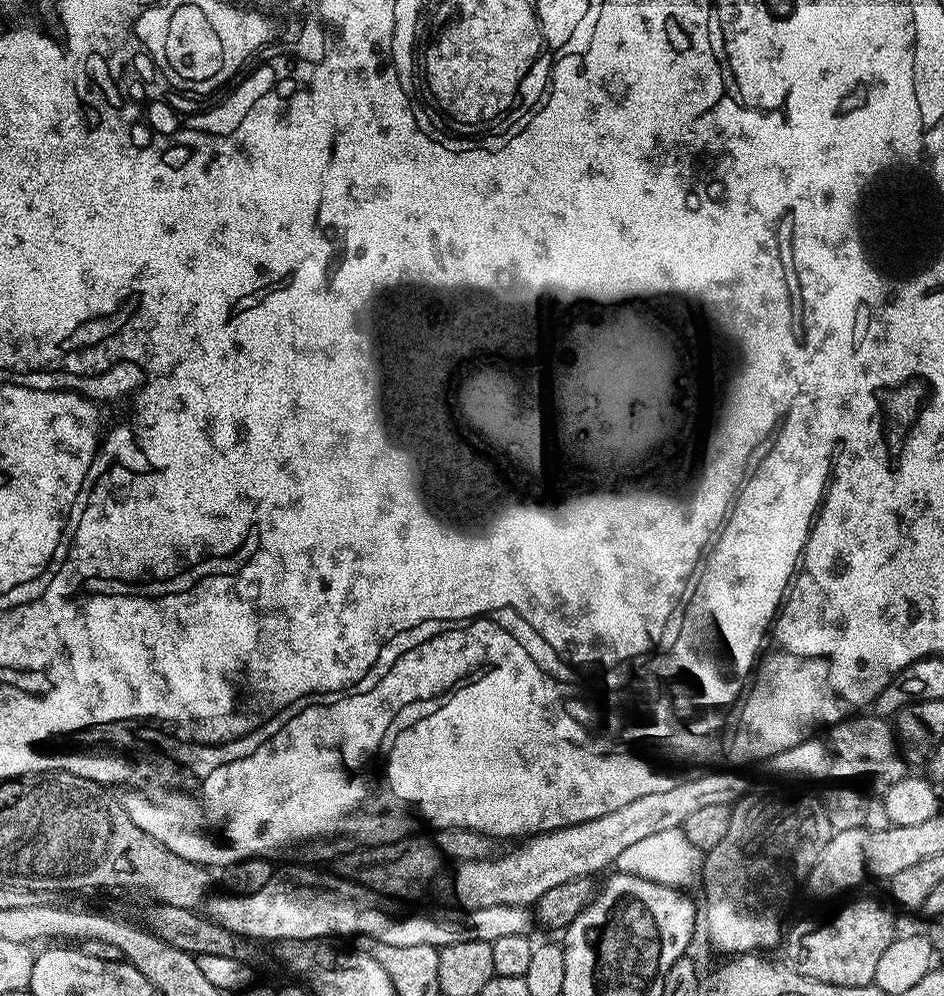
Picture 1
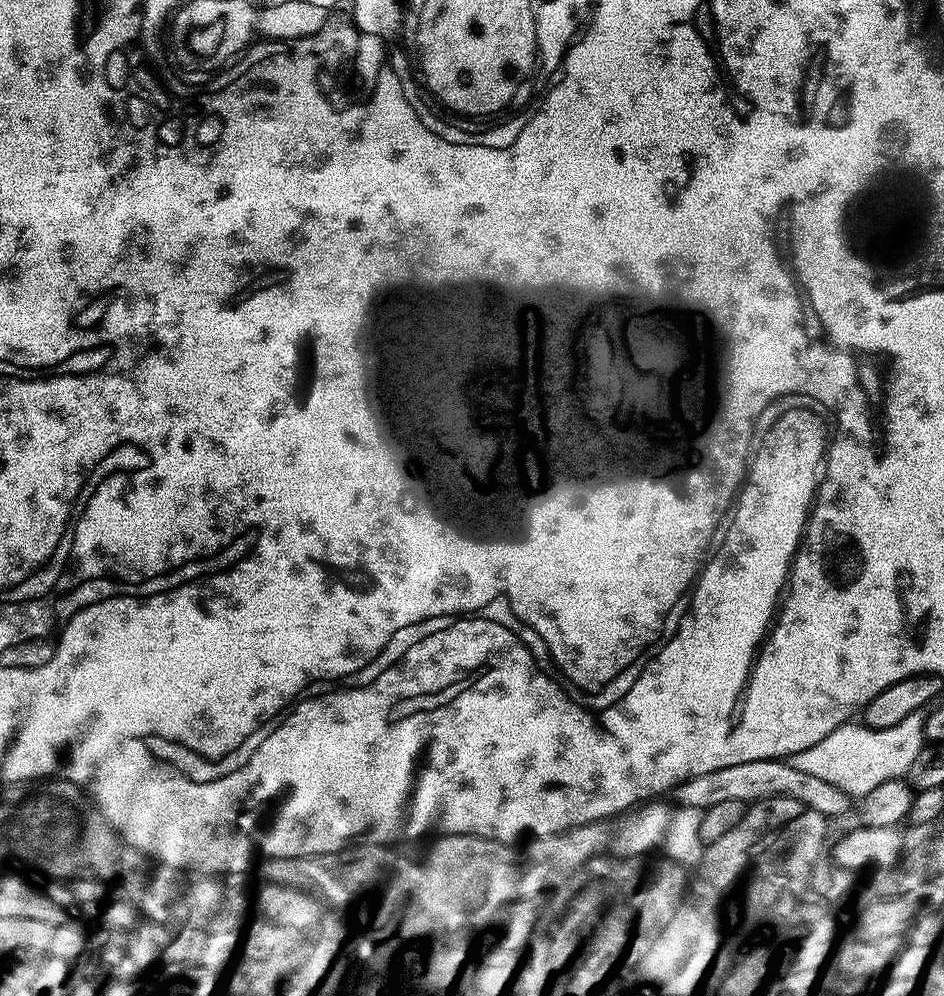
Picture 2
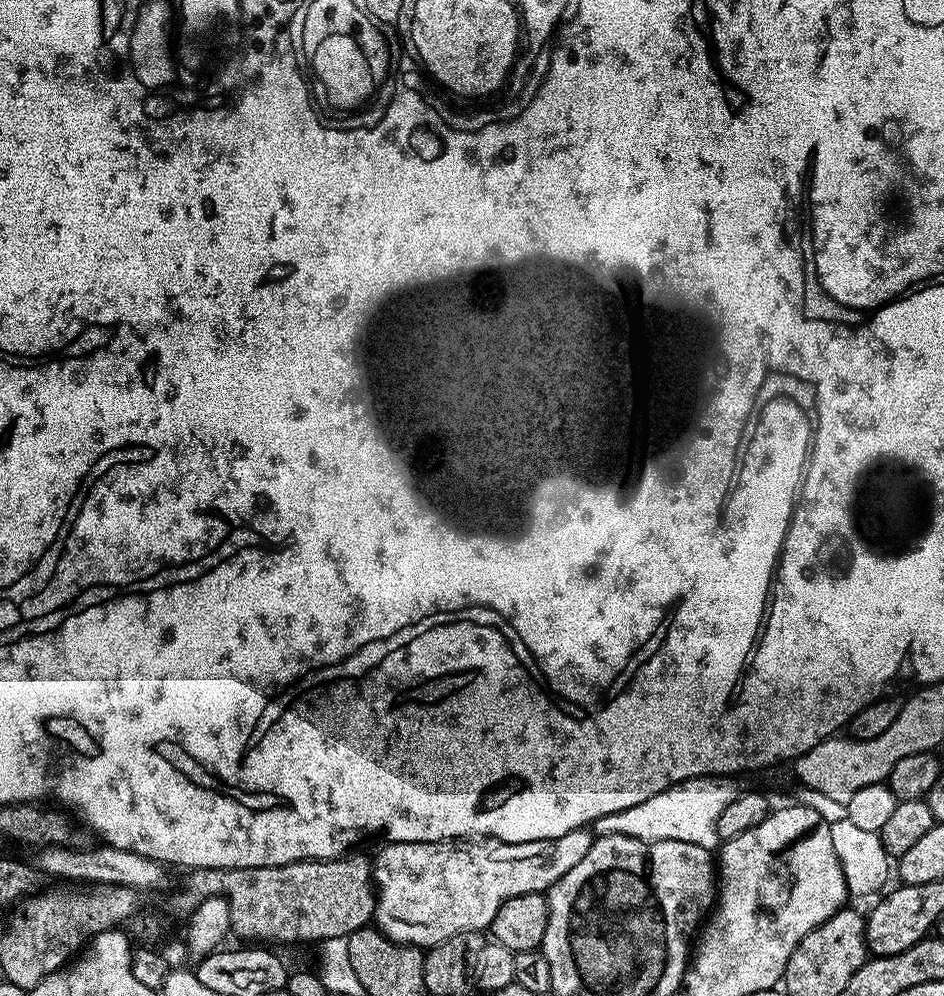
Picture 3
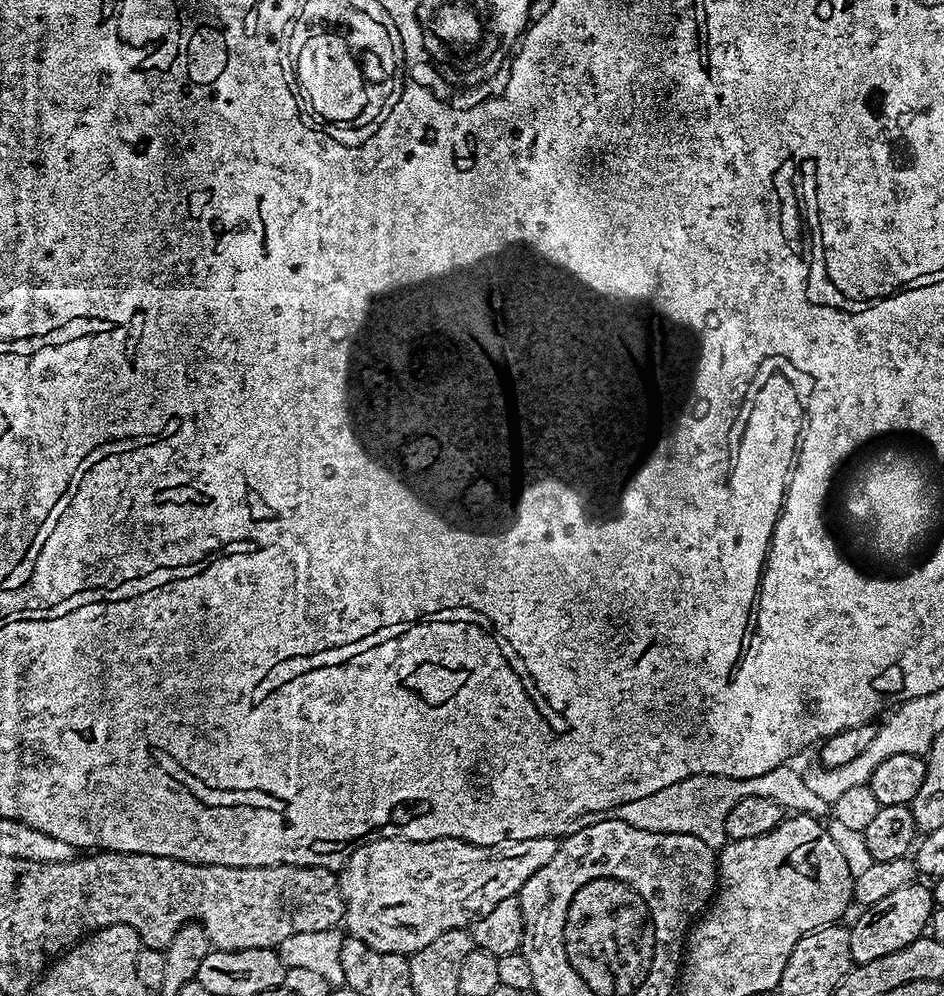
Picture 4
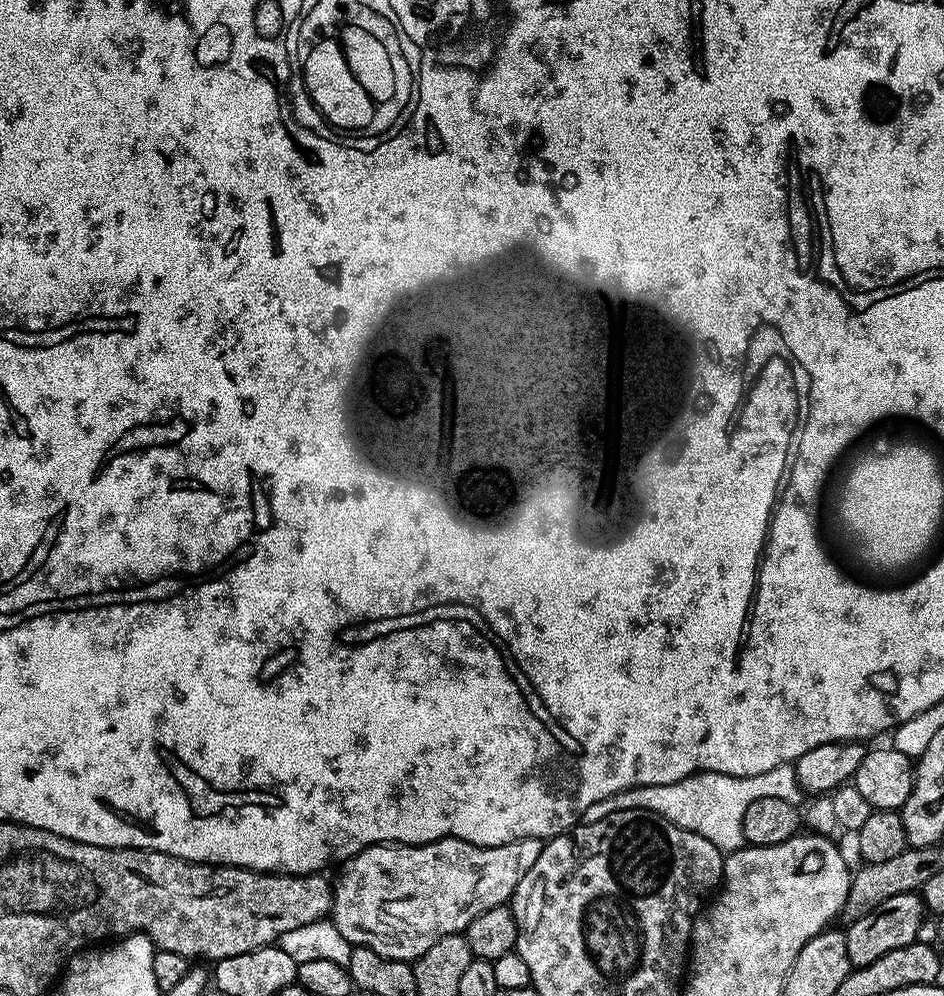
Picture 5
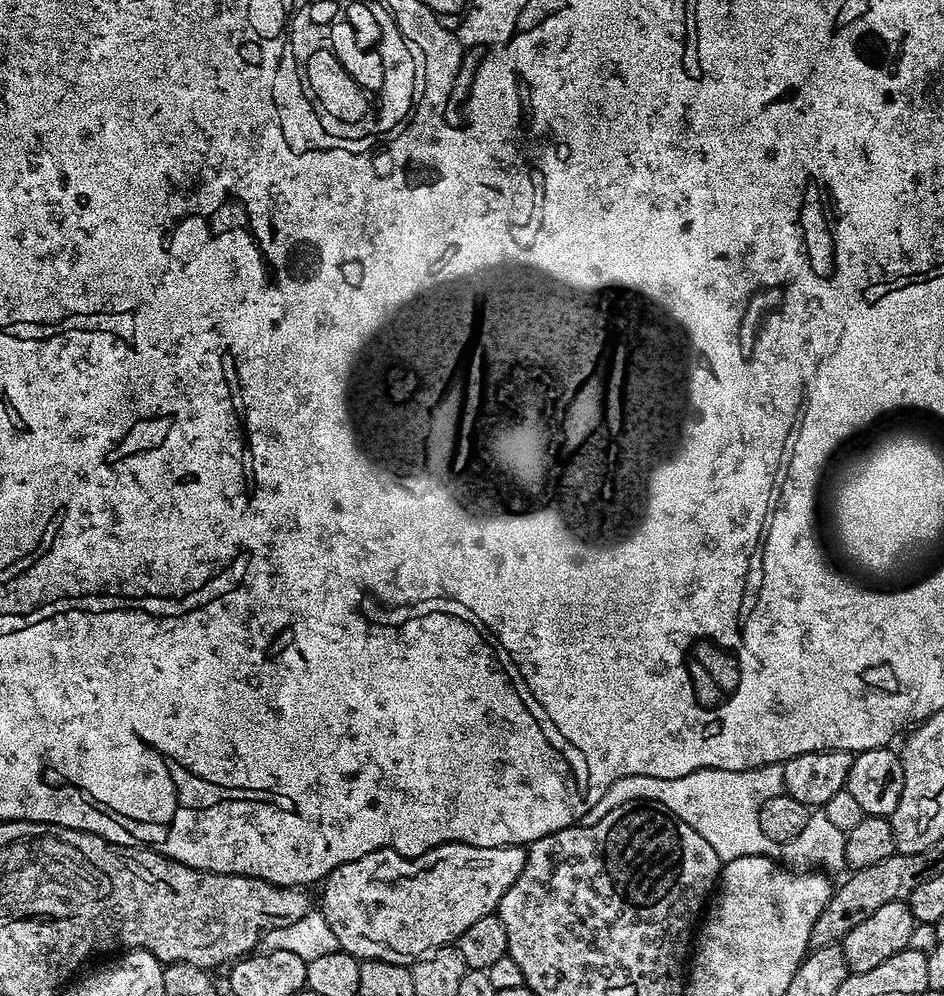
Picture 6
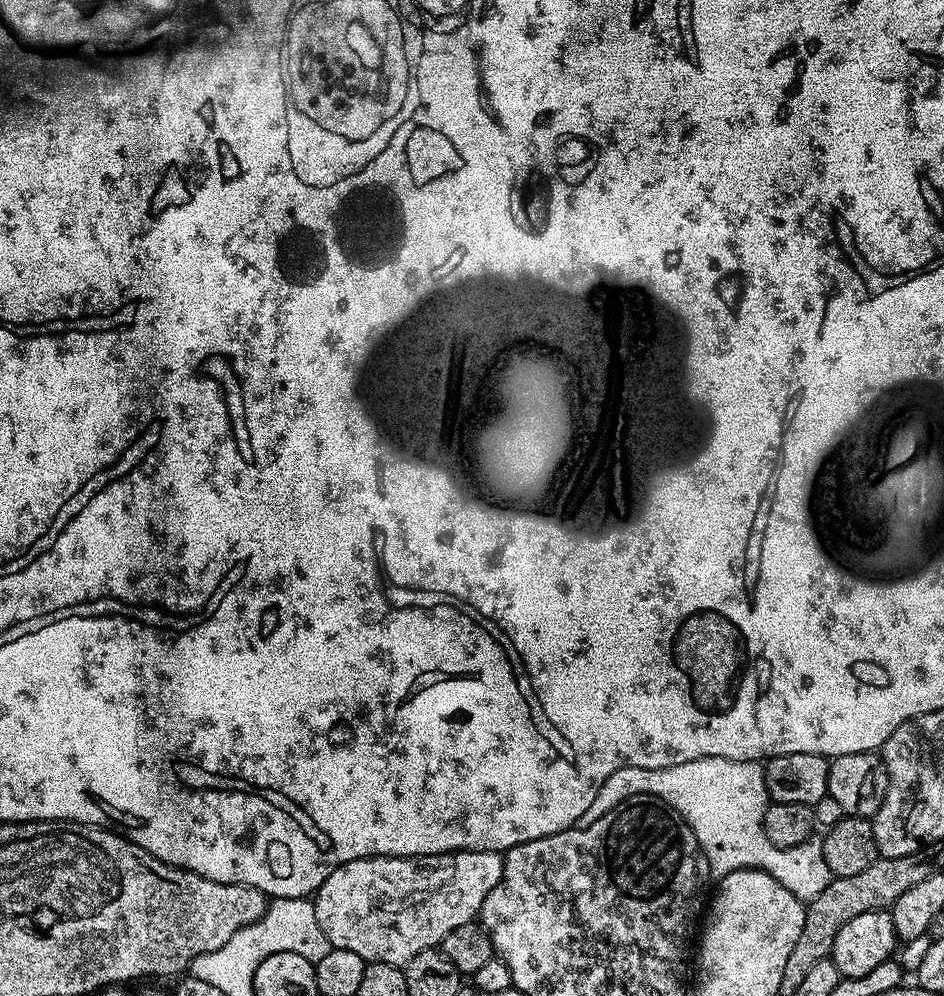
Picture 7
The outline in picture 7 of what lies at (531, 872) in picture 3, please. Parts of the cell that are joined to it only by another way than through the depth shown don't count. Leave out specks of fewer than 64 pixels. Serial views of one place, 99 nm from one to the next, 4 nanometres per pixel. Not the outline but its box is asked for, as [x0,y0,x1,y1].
[312,852,504,965]

